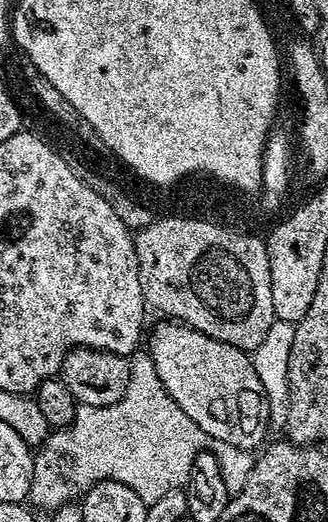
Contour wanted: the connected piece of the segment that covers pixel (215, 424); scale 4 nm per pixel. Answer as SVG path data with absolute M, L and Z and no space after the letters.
M158 324L154 333L149 333L148 354L156 366L160 382L168 394L196 422L196 426L207 437L219 440L222 444L231 444L234 448L254 448L266 436L268 429L268 396L262 389L262 379L254 367L253 359L236 346L225 344L212 336L205 336L197 327L182 324Z

